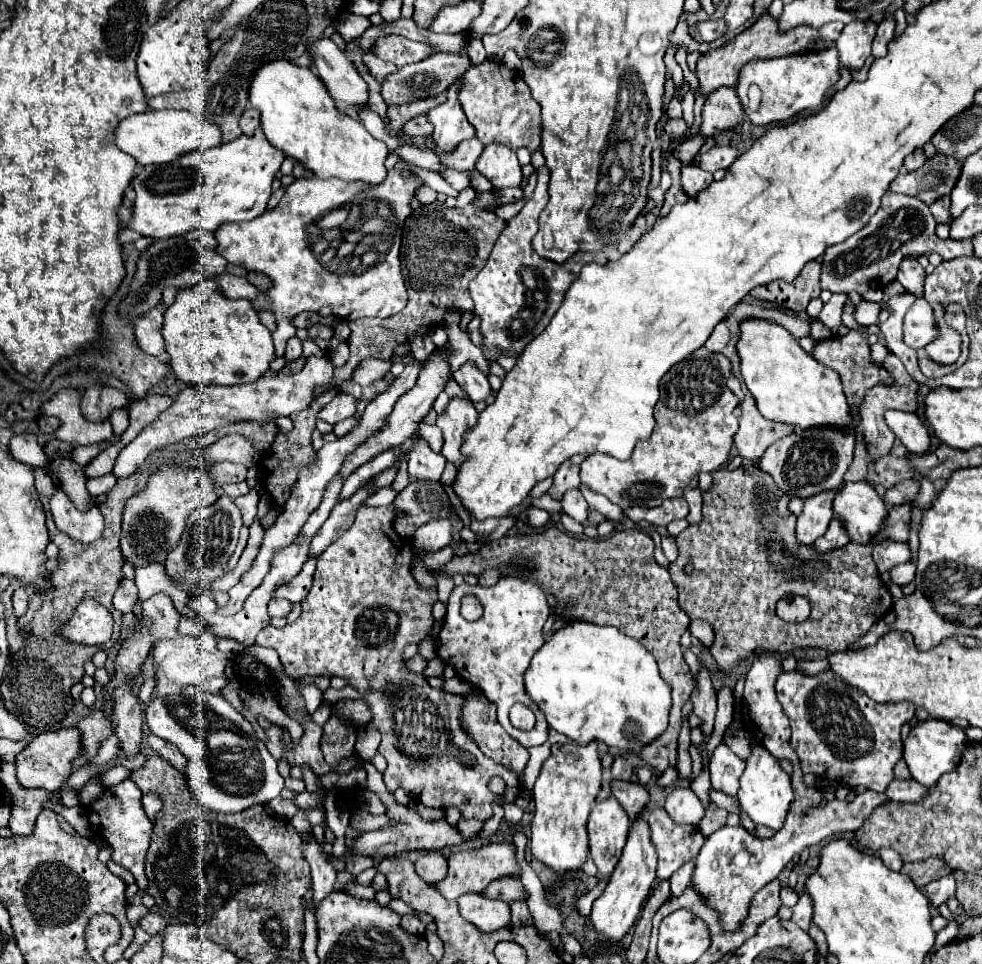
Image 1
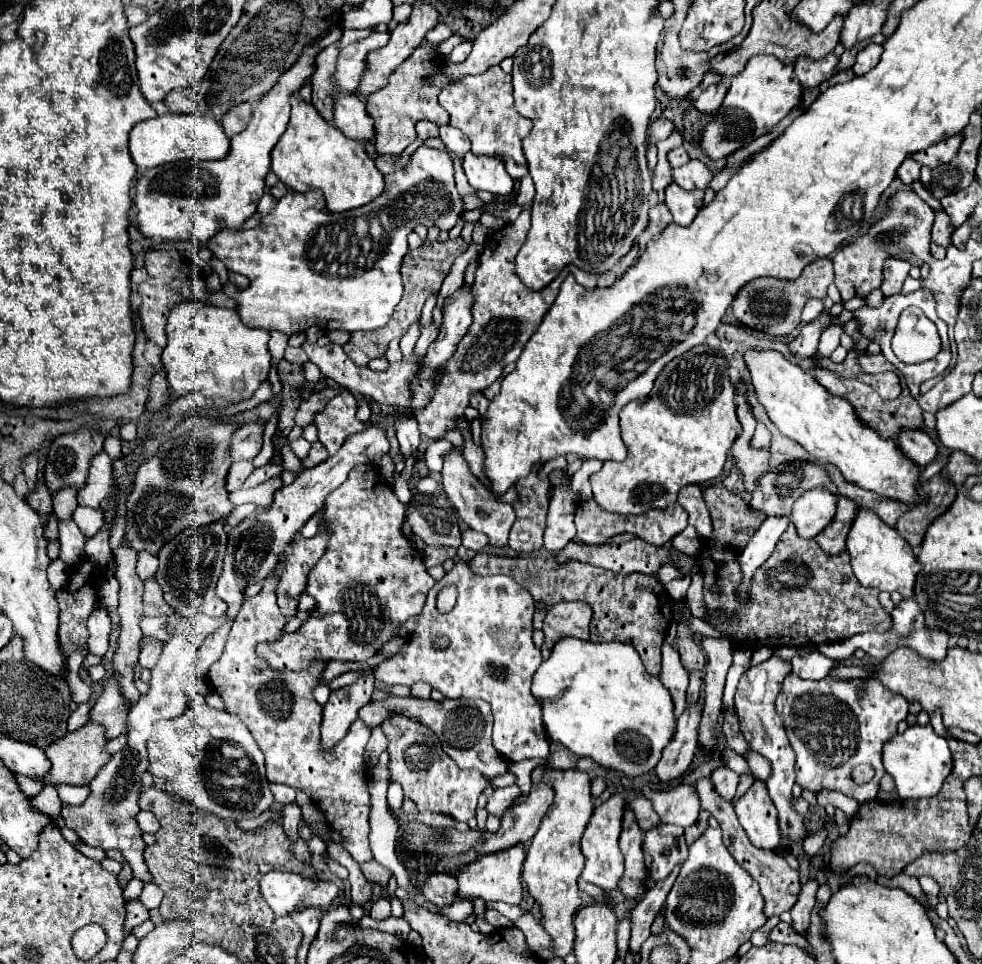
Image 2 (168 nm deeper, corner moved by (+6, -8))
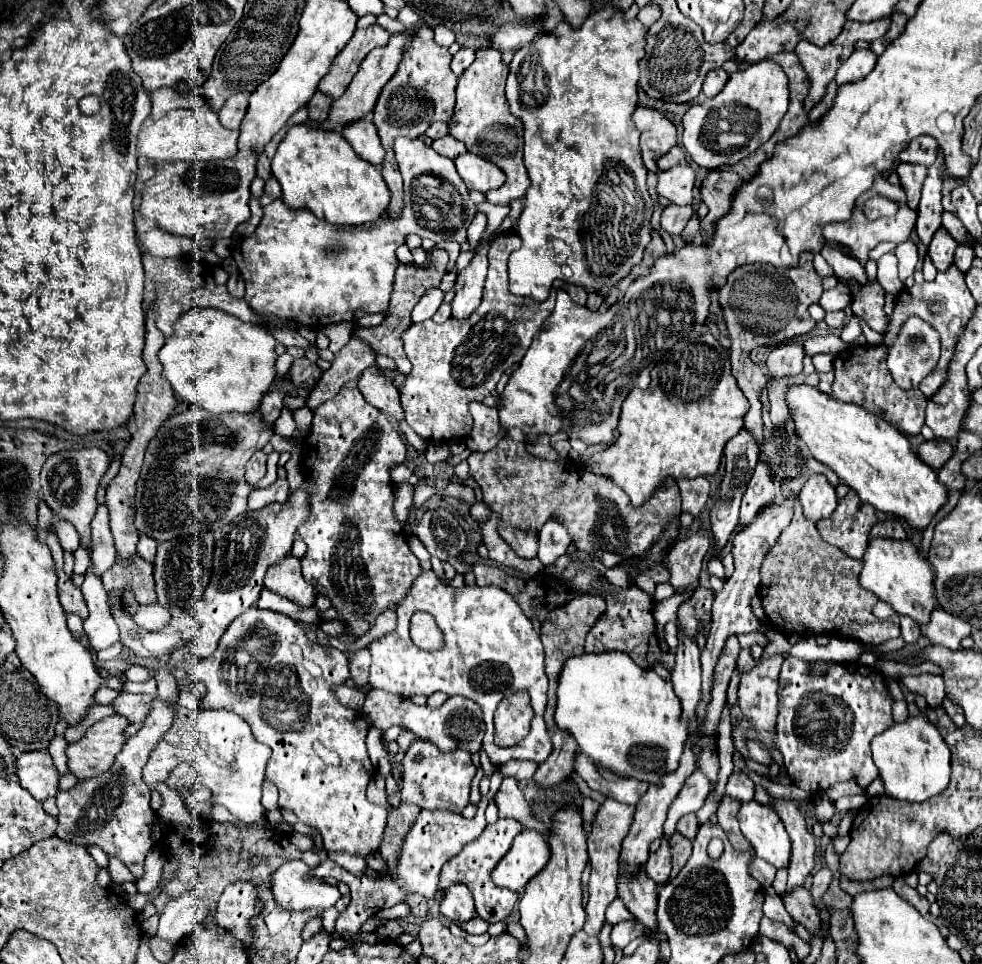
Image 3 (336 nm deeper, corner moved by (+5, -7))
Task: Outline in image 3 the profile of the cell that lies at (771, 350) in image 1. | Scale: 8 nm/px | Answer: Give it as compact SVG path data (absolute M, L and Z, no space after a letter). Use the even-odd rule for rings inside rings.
M809 384L789 386L785 400L795 432L811 456L829 466L863 502L885 514L905 518L907 524L917 530L925 530L937 510L947 502L947 490L931 468L939 470L953 456L949 442L937 438L925 440L917 448L921 462L909 440L895 426L859 404L841 402ZM925 462L931 464L931 468Z

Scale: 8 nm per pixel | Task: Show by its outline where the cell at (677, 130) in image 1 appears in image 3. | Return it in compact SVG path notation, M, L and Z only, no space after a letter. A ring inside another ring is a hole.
M639 106L633 122L641 130L641 154L645 158L661 158L677 144L677 128L661 112Z

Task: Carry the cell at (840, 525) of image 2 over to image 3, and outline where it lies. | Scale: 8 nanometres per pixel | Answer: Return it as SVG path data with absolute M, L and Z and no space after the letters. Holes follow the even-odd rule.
M849 490L849 494L839 500L831 518L817 524L817 530L827 544L837 546L851 558L861 558L875 522L875 508L863 504L859 496L855 496L855 490Z

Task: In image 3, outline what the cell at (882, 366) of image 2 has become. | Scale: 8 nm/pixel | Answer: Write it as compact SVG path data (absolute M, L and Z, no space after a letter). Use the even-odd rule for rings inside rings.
M851 346L837 354L833 360L835 368L835 380L833 380L833 396L843 402L855 402L865 406L869 412L875 412L895 428L899 428L903 434L919 434L921 426L925 424L925 396L919 388L915 390L901 390L895 380L891 378L891 372L885 364L887 358L887 346Z

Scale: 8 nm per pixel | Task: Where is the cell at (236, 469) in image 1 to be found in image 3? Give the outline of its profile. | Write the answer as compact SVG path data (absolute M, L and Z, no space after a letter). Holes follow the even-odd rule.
M259 450L245 464L245 480L249 484L257 484L265 476L265 462L267 462L267 454L263 450Z

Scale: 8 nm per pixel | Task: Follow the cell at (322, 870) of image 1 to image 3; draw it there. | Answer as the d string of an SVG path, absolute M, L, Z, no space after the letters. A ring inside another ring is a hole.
M265 780L263 782L263 808L265 810L279 810L277 800L279 800L279 792L275 792L275 786L269 780Z

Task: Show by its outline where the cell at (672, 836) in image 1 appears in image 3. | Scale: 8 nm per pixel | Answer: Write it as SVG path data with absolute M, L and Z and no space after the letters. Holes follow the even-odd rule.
M669 836L661 838L661 848L649 856L645 862L645 872L657 882L665 884L671 872L671 846L669 846Z

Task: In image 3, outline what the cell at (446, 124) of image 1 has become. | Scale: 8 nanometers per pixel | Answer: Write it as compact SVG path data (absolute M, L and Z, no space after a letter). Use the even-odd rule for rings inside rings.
M445 136L445 138L435 140L435 142L433 142L433 148L435 148L439 154L447 156L447 158L457 158L459 154L465 154L465 152L467 152L465 144L459 142L459 140L455 140L455 138L451 138L451 136Z

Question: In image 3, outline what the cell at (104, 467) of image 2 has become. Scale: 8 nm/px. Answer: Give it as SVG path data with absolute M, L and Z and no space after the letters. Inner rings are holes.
M97 508L95 518L91 520L91 566L89 570L101 576L113 564L115 564L115 548L113 548L113 536L109 530L109 512L107 508Z

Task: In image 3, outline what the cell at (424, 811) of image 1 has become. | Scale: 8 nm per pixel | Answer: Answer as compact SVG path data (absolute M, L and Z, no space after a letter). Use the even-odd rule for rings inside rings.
M371 726L368 730L366 745L369 758L376 768L378 774L381 774L386 779L386 792L388 795L397 794L399 786L393 780L392 766L387 759L387 751L385 750L381 740L383 730Z

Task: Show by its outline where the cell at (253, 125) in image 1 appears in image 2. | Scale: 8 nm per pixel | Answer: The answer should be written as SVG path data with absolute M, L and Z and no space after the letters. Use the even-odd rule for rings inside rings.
M240 103L236 107L232 107L224 117L222 117L222 127L224 127L224 133L228 137L240 133L242 129L246 129L246 121L250 119L250 113L252 113L252 103Z

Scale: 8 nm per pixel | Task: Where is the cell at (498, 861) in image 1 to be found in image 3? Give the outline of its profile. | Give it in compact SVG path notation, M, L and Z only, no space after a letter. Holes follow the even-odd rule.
M523 830L515 836L509 852L491 870L491 880L495 886L509 888L511 892L521 892L525 884L547 864L549 846L541 832Z

